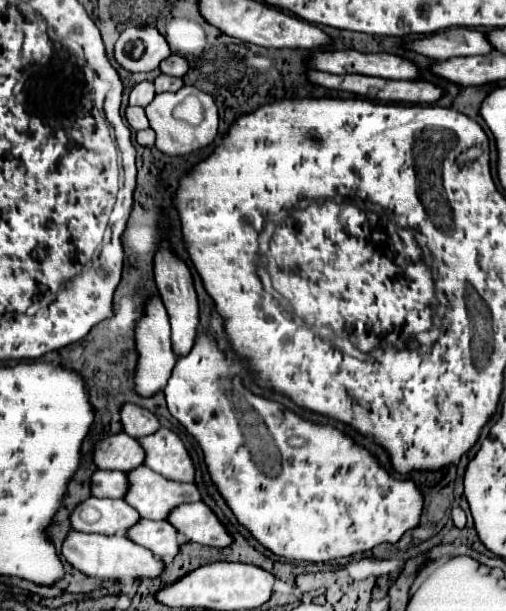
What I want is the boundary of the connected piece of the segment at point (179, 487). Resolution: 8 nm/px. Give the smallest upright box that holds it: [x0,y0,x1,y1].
[124,466,200,520]

